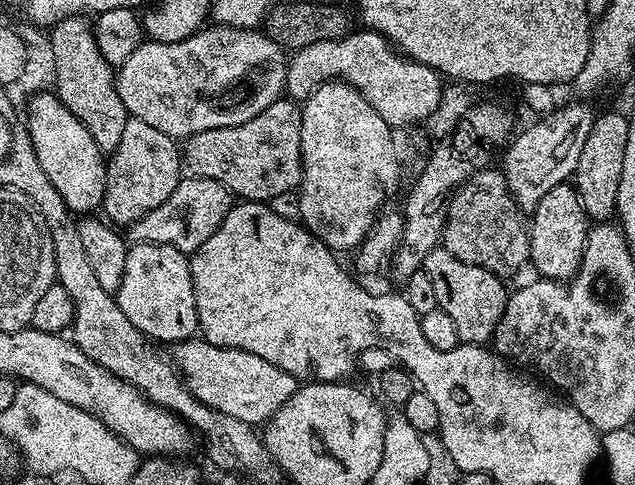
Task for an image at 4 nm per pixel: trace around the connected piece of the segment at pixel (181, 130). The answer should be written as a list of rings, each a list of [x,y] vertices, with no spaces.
[[[205,25],[178,43],[142,41],[116,68],[117,92],[130,116],[184,141],[207,129],[251,121],[282,98],[287,55],[264,33],[224,25]]]

